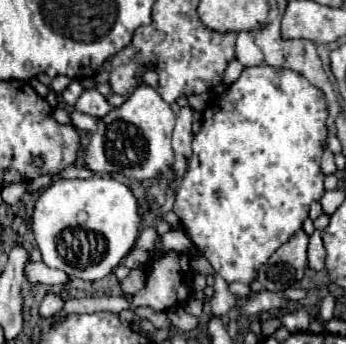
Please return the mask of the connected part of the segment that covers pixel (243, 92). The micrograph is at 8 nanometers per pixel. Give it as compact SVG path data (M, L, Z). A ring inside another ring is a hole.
M257 65L257 67L245 67L241 77L231 83L203 113L203 127L201 131L193 137L193 157L189 159L189 167L179 183L177 189L177 199L175 199L175 215L179 217L185 233L191 237L193 245L207 257L207 261L211 263L213 271L217 275L221 275L227 283L233 281L241 281L241 283L251 283L255 279L255 273L259 271L259 267L275 253L275 249L279 249L279 245L283 245L283 241L287 241L287 237L291 237L291 233L297 233L303 225L303 221L309 215L309 205L311 201L321 199L321 195L325 193L323 189L323 173L321 173L321 155L323 155L323 141L327 137L327 103L323 97L323 91L317 89L315 85L311 85L303 75L291 71L291 69L283 69L283 67L271 67L271 65Z

